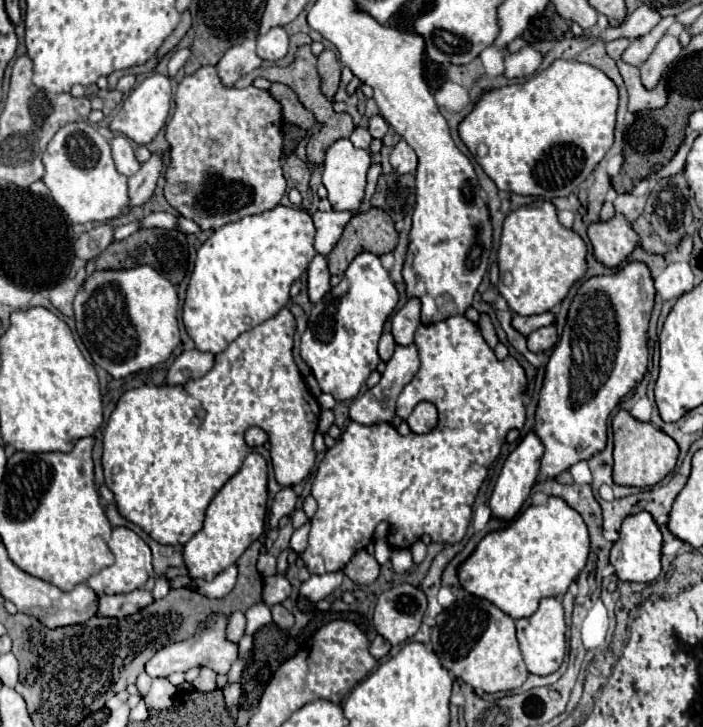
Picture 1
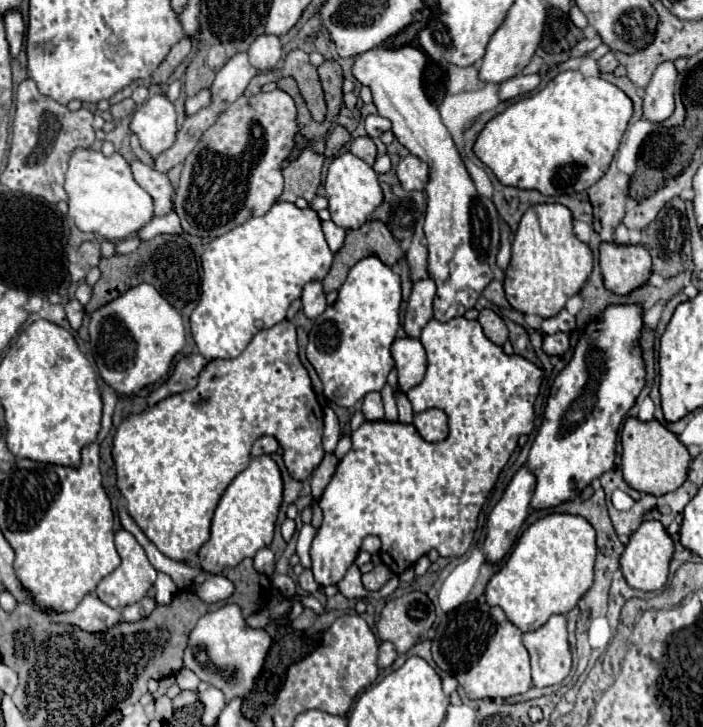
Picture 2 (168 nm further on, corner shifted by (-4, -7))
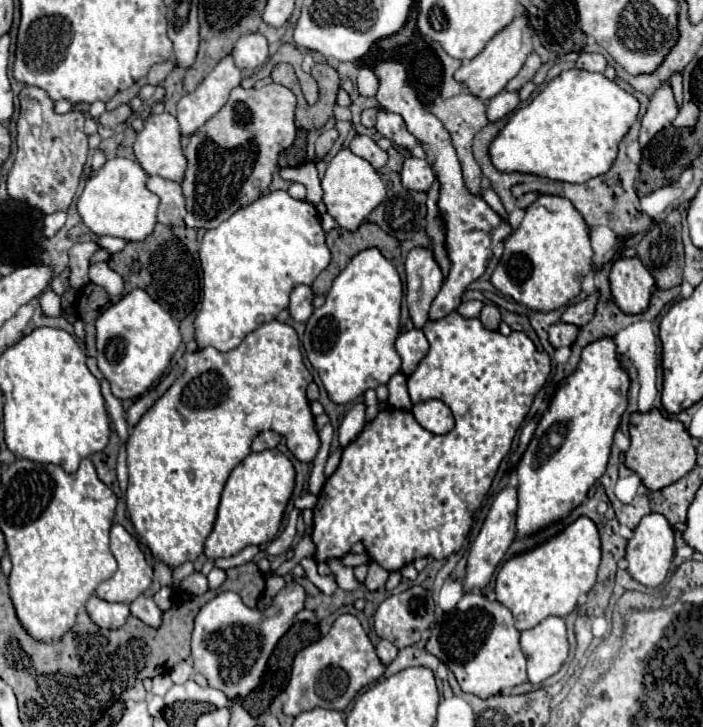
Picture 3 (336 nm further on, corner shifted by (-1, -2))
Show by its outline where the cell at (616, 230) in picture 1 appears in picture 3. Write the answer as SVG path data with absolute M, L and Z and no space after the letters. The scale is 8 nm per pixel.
M620 257L610 269L610 289L624 313L642 313L654 291L654 277L638 257Z

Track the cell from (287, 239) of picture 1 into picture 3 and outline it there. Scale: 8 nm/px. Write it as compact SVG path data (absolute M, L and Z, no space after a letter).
M274 191L236 211L216 229L206 231L200 243L200 261L204 271L203 295L201 309L194 321L198 347L230 351L238 347L240 341L258 325L274 321L276 315L288 305L288 297L298 283L312 285L314 279L328 267L330 251L326 247L320 215L314 205L308 201L292 199L286 191Z

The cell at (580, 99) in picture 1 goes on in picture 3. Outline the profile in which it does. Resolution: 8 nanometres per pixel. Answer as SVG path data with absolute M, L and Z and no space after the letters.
M568 69L510 117L488 147L490 159L502 173L530 173L554 181L586 183L612 167L618 143L636 121L636 115L636 97L614 81L602 73Z

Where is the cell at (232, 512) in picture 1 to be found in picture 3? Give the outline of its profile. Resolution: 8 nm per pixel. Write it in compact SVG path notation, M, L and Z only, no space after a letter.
M276 449L250 453L228 477L218 517L212 533L204 543L204 555L208 559L232 557L248 545L264 545L278 533L284 507L294 489L294 467L286 455Z

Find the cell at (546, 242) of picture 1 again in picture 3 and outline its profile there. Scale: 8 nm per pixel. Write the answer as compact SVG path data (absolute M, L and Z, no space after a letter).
M540 195L528 209L520 223L520 227L504 241L504 255L498 263L498 267L492 273L492 285L502 293L512 297L516 303L534 309L534 311L554 311L564 307L568 301L572 301L580 293L582 279L592 271L590 267L592 259L592 247L590 247L590 231L582 215L576 211L576 207L556 195Z

